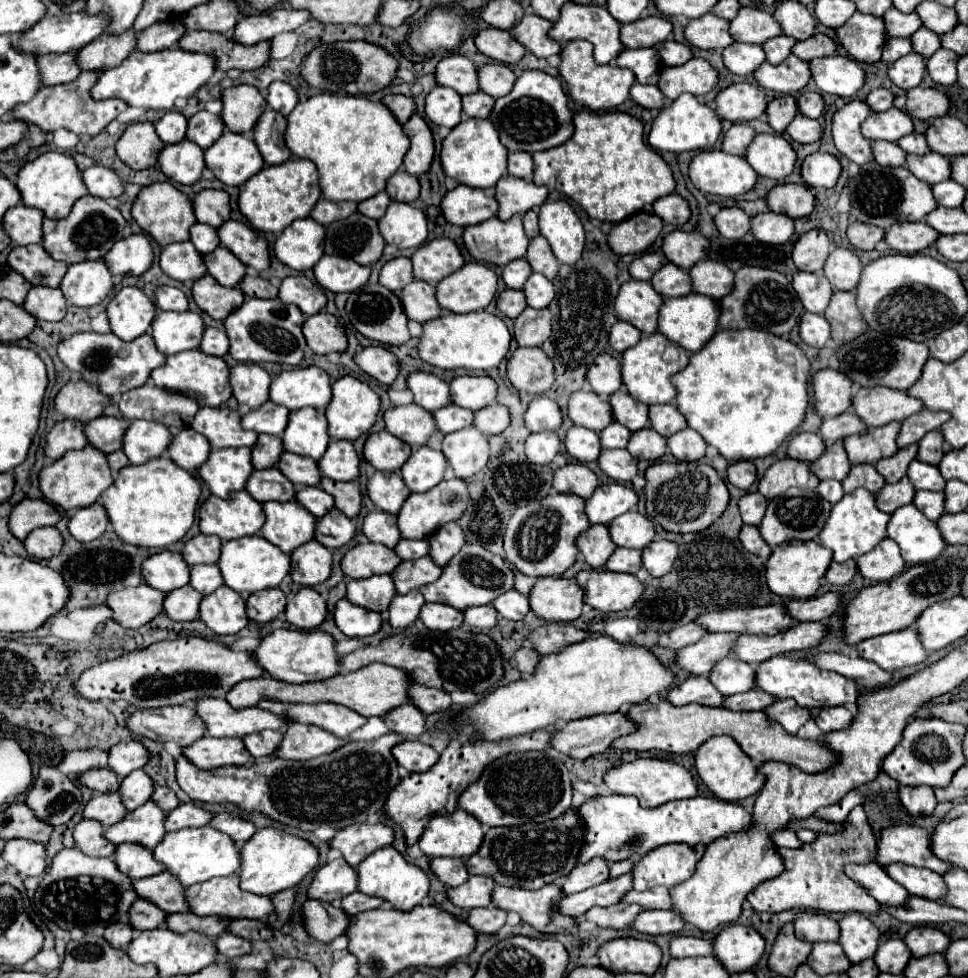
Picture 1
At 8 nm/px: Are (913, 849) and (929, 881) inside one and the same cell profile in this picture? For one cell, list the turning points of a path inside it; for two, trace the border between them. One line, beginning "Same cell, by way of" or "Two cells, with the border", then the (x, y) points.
Two cells, with the border (884, 867), (888, 864), (902, 863), (920, 868), (928, 868), (928, 870), (933, 870), (942, 875)

